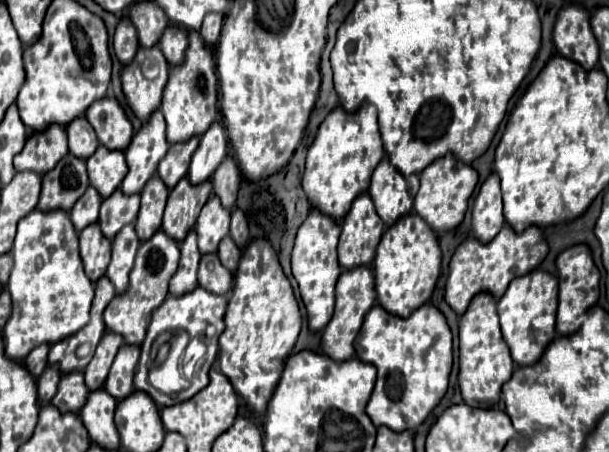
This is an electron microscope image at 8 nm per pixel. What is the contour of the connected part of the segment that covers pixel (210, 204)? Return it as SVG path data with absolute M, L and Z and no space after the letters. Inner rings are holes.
M212 194L196 220L200 252L202 254L216 252L218 242L228 234L228 226L230 226L230 212L220 204L220 198Z

